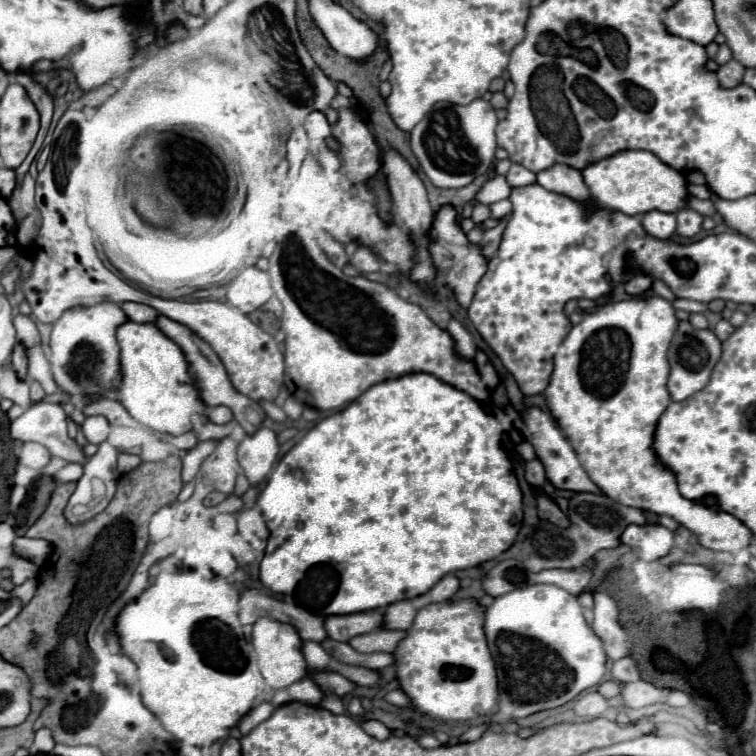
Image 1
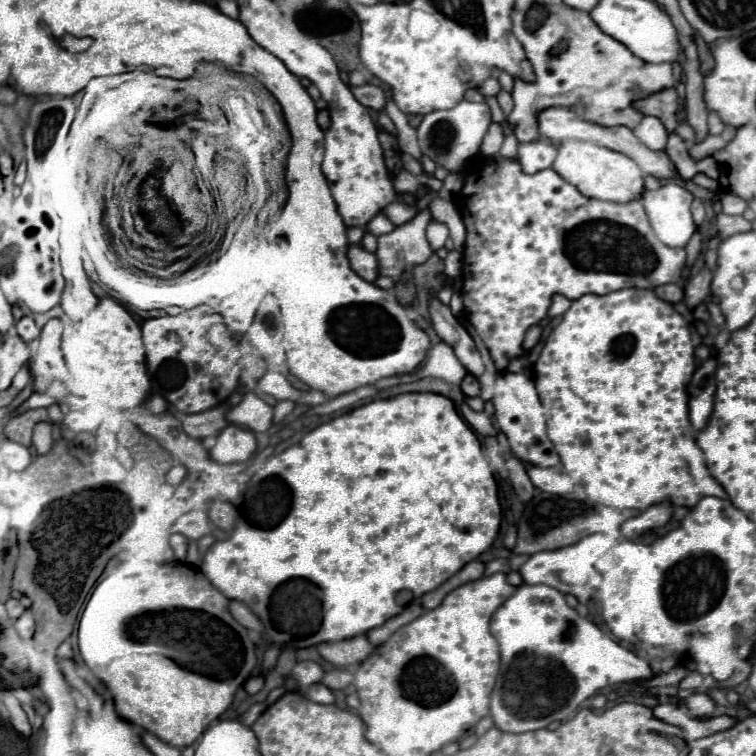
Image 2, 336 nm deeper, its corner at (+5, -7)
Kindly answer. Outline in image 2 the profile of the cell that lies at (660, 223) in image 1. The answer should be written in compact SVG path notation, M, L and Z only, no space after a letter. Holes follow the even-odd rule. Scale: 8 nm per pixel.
M665 182L657 190L645 190L641 202L657 238L669 248L685 248L697 230L691 216L693 194L679 182Z

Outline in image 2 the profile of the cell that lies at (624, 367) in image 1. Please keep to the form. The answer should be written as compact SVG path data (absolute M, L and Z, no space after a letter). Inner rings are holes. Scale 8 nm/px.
M625 288L617 292L609 292L603 296L597 294L585 294L577 300L571 302L571 308L563 314L561 322L553 328L549 334L541 356L533 364L533 382L543 406L543 414L547 420L547 436L555 444L555 450L561 458L563 470L573 478L575 484L583 486L591 502L605 504L617 510L645 510L651 504L657 504L661 500L673 500L675 506L687 506L691 508L701 500L701 496L727 496L723 486L709 474L705 458L701 448L695 442L695 430L689 422L689 394L687 394L687 384L695 372L695 346L691 344L691 334L689 334L689 324L687 320L673 308L673 304L661 300L655 296L653 290L643 290L643 288Z

